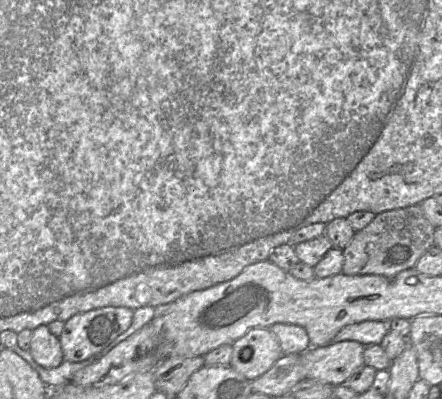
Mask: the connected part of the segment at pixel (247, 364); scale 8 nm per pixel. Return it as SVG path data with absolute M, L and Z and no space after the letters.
M255 327L232 344L229 365L253 380L269 370L282 355L278 339L270 328Z

